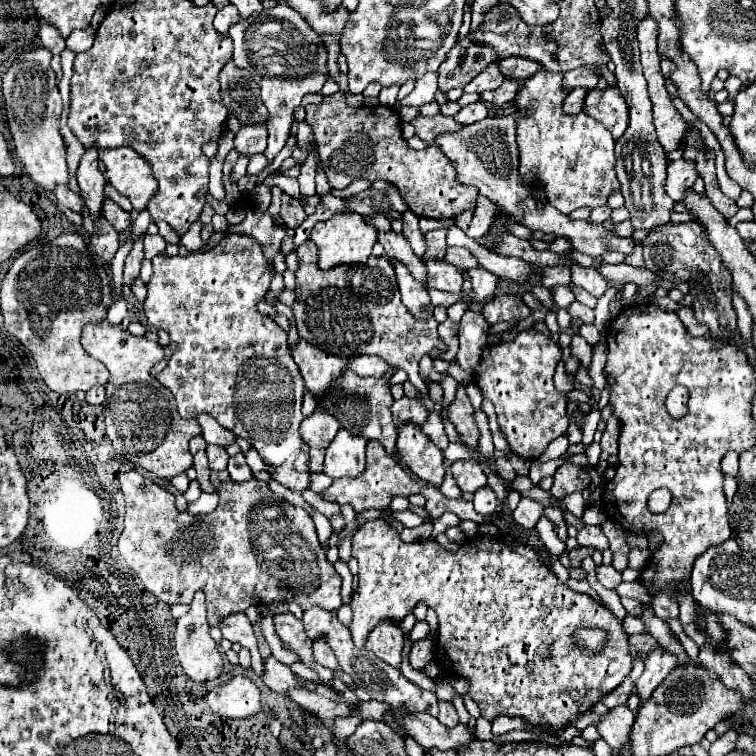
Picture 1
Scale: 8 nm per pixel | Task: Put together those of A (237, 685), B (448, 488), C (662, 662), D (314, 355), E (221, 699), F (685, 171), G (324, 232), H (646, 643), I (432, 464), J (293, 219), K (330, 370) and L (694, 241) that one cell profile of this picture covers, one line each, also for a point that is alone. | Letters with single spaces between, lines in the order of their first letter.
A E
B
C
D K
F
G
H
I
J
L

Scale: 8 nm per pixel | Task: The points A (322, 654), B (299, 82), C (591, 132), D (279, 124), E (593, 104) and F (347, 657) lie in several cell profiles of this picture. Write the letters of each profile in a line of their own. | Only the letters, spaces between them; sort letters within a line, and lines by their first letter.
A
B D
C
E
F

